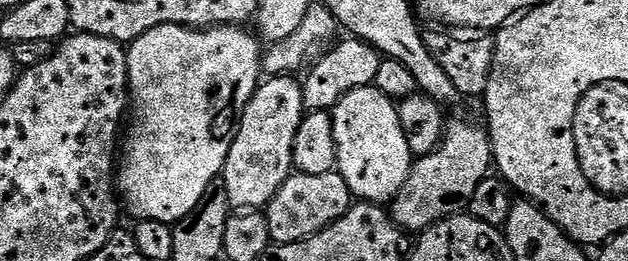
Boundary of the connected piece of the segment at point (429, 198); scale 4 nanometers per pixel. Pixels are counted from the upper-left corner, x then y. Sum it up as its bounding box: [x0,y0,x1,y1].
[389,121,492,235]

